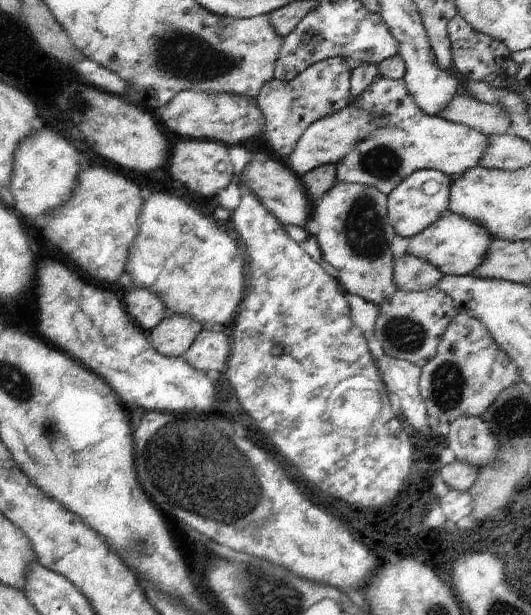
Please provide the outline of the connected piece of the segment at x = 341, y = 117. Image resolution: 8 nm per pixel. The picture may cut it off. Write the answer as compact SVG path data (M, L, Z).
M351 102L342 111L326 115L326 117L312 122L296 142L294 151L289 154L287 164L300 177L317 167L337 164L354 149L356 141L363 140L380 127L382 129L386 127L386 119L380 119L376 115L368 115L366 111L354 107L354 103Z

